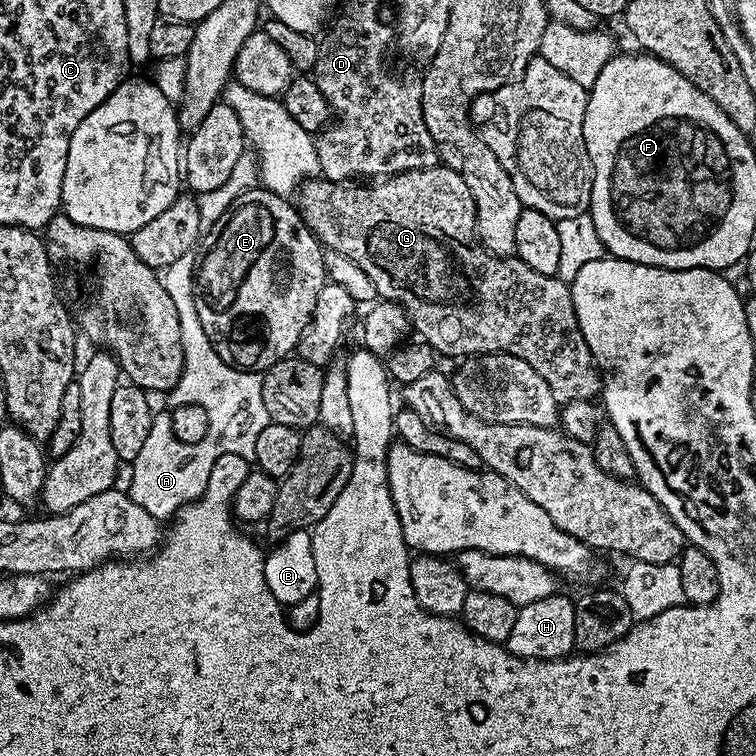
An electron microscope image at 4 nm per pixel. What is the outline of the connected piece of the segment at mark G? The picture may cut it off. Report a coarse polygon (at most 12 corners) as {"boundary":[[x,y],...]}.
{"boundary":[[443,166],[298,211],[441,357],[601,395],[571,287],[494,256]]}

